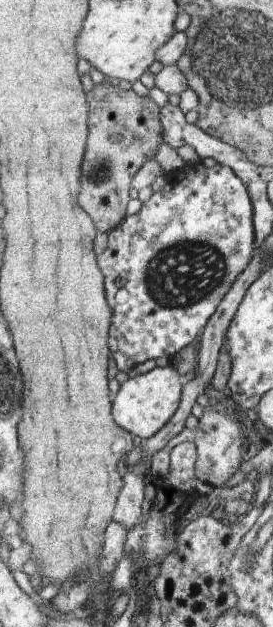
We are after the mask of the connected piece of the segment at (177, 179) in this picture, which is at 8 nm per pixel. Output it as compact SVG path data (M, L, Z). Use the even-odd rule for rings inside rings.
M201 162L195 163L186 165L183 169L171 174L170 178L166 178L162 188L144 203L137 215L126 218L116 230L111 231L108 235L108 248L98 256L98 259L99 267L103 270L105 276L106 294L113 312L109 333L109 350L113 355L117 369L127 372L136 367L136 365L140 365L140 363L144 364L146 361L160 359L160 357L166 357L171 360L187 345L194 343L198 335L200 335L200 331L207 327L208 321L211 320L214 313L217 313L220 303L230 292L232 285L235 285L236 279L248 268L252 257L255 255L254 203L252 203L251 193L248 191L248 183L244 183L242 177L236 171L221 165L219 162L210 169Z

